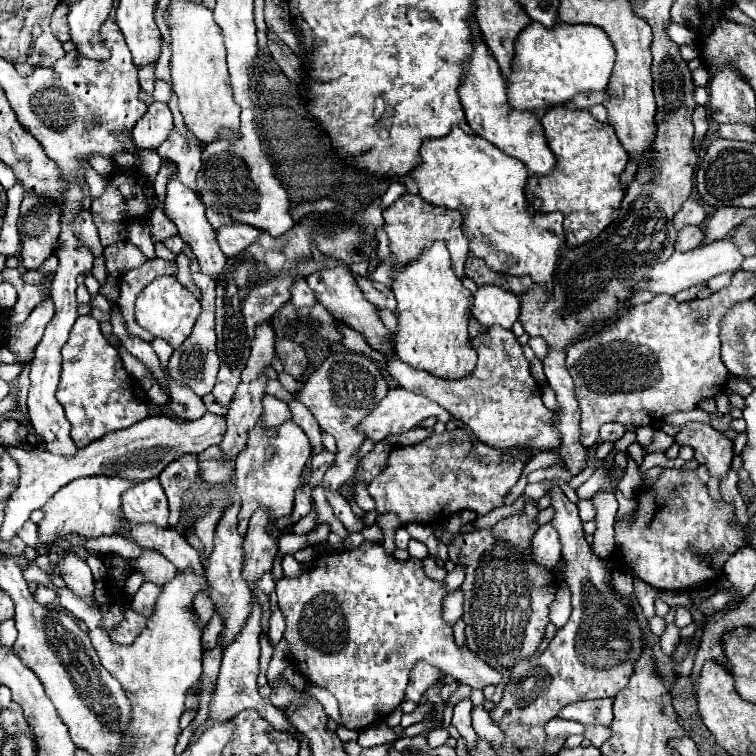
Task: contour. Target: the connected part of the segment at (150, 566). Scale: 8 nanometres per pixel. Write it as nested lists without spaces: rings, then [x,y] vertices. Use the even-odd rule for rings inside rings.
[[[147,550],[141,556],[137,556],[135,572],[139,572],[145,582],[157,582],[163,586],[175,576],[177,568],[169,560],[165,560],[159,552]]]

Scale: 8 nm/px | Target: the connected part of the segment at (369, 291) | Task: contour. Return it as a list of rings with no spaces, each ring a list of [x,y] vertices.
[[[357,276],[357,286],[363,290],[363,296],[375,304],[375,306],[383,306],[383,308],[389,308],[391,312],[395,310],[395,296],[391,292],[391,288],[387,288],[385,284],[379,284],[371,278],[365,278],[365,276]]]

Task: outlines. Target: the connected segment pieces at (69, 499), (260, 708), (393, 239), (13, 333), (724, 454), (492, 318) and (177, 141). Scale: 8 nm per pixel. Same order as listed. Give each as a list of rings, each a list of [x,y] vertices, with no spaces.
[[[103,476],[79,478],[79,480],[69,482],[41,510],[43,520],[37,522],[37,528],[39,528],[39,532],[37,532],[39,542],[35,546],[37,554],[39,556],[49,554],[51,546],[57,540],[67,538],[67,534],[79,534],[81,538],[99,538],[103,534],[109,536],[109,534],[117,532],[121,528],[121,520],[123,520],[121,494],[131,486],[135,486],[135,482],[121,480],[121,478],[103,478]]]
[[[257,600],[253,602],[253,612],[245,624],[245,628],[241,630],[241,634],[235,638],[233,644],[229,644],[223,652],[223,660],[221,660],[221,672],[217,678],[217,686],[211,698],[211,706],[209,706],[209,716],[207,716],[207,728],[211,728],[215,722],[221,720],[229,720],[235,714],[239,714],[245,708],[253,708],[257,710],[269,724],[273,724],[273,728],[287,732],[291,736],[295,736],[295,728],[291,726],[291,722],[283,716],[283,712],[279,712],[269,700],[265,700],[259,692],[257,692],[257,674],[259,674],[259,634],[261,634],[261,606],[257,604]]]
[[[405,194],[383,212],[383,218],[385,218],[385,232],[389,238],[389,248],[391,248],[389,264],[393,264],[395,268],[403,268],[405,264],[411,264],[423,252],[423,248],[427,248],[435,240],[443,240],[449,248],[455,274],[459,278],[463,278],[463,268],[465,268],[469,248],[467,248],[467,240],[461,232],[461,224],[463,224],[461,212],[441,208],[441,206],[433,206],[425,200],[421,200],[419,196]]]
[[[53,300],[41,302],[25,322],[21,324],[11,324],[5,328],[5,346],[17,356],[17,364],[25,366],[33,360],[35,346],[41,342],[43,330],[49,324],[49,320],[55,314]]]
[[[687,422],[683,430],[675,436],[677,444],[687,444],[695,450],[695,460],[707,466],[709,474],[715,478],[725,478],[733,462],[733,442],[717,432],[709,424]]]
[[[479,286],[473,296],[475,300],[471,306],[471,314],[483,326],[499,324],[501,328],[509,330],[519,318],[519,300],[509,290],[497,286]]]
[[[171,130],[169,138],[157,148],[163,160],[177,164],[179,180],[193,192],[197,192],[197,172],[201,170],[201,148],[185,140],[181,134]]]

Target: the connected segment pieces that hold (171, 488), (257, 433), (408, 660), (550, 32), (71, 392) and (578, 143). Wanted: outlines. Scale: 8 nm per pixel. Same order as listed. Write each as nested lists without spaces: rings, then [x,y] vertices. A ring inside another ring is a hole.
[[[183,456],[175,462],[171,462],[159,476],[163,490],[169,498],[169,528],[177,528],[183,518],[183,506],[187,504],[187,492],[197,482],[197,458],[195,456]]]
[[[257,422],[257,426],[249,432],[247,448],[237,456],[235,462],[233,482],[241,496],[241,510],[239,510],[241,520],[249,520],[253,512],[257,512],[259,508],[267,508],[269,518],[275,522],[293,512],[295,490],[301,486],[301,472],[311,456],[311,444],[307,434],[295,422],[281,424],[275,436],[267,436],[263,430],[265,426]],[[267,446],[275,446],[275,454],[269,460],[265,458]]]
[[[363,542],[355,550],[343,550],[321,556],[313,572],[297,578],[281,578],[277,582],[279,610],[287,618],[287,630],[283,638],[291,646],[291,654],[303,672],[303,676],[325,690],[329,690],[341,708],[343,726],[349,730],[361,730],[373,722],[385,720],[405,698],[409,672],[413,664],[425,660],[443,674],[469,684],[471,688],[507,686],[511,680],[489,668],[483,660],[477,660],[467,646],[457,646],[453,640],[453,626],[443,620],[443,598],[449,594],[445,582],[427,578],[423,562],[409,558],[405,562],[395,560],[383,550],[381,544]]]
[[[531,22],[515,40],[513,72],[507,80],[509,104],[515,110],[541,112],[549,106],[569,102],[577,92],[605,90],[613,64],[615,48],[601,28],[565,22],[545,28],[539,22]]]
[[[79,316],[75,320],[75,328],[71,328],[69,340],[65,342],[61,354],[63,370],[57,400],[65,408],[65,416],[71,422],[71,436],[77,448],[91,444],[105,432],[129,428],[131,424],[149,416],[149,412],[143,412],[147,392],[141,388],[137,378],[125,372],[117,348],[105,340],[99,330],[99,322],[93,316]]]
[[[555,106],[545,112],[541,124],[557,164],[549,176],[531,176],[525,194],[527,198],[539,198],[543,212],[563,212],[567,248],[575,248],[597,238],[617,218],[619,204],[625,196],[619,176],[627,166],[629,154],[617,140],[613,126],[595,120],[587,110]]]

